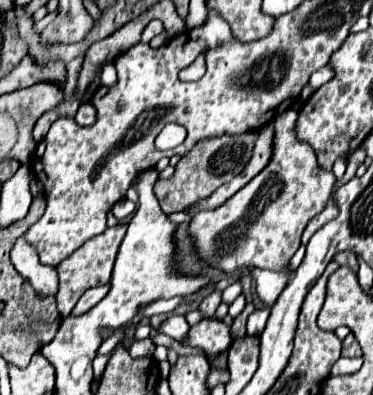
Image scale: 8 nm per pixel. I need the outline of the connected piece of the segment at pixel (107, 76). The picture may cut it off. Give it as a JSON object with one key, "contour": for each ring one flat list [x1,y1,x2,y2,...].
{"contour":[[112,62,106,64,106,66,102,68,100,80,101,85,108,87,113,86,116,83,116,80,118,80,116,68]]}

